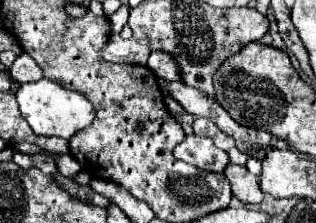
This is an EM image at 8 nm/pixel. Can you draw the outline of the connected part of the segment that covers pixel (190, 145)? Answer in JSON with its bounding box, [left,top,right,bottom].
[173,135,229,171]

